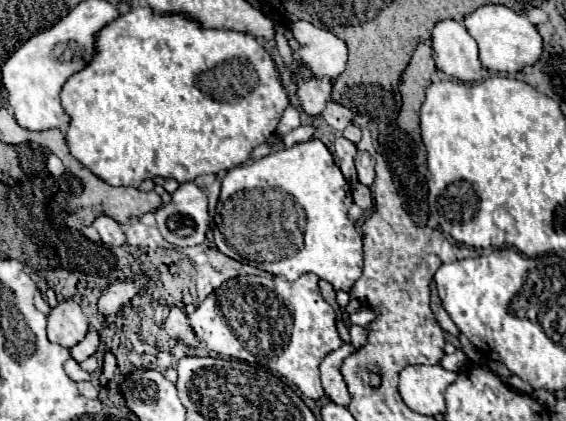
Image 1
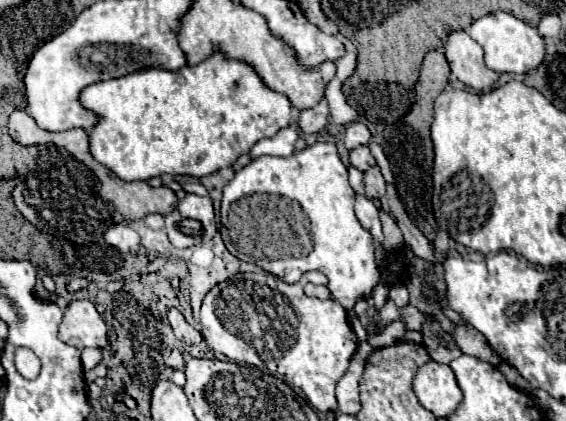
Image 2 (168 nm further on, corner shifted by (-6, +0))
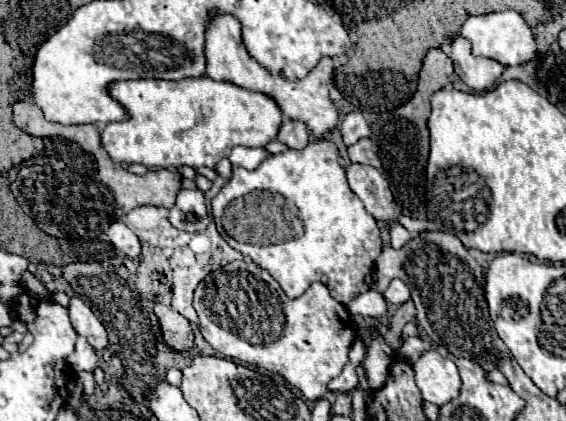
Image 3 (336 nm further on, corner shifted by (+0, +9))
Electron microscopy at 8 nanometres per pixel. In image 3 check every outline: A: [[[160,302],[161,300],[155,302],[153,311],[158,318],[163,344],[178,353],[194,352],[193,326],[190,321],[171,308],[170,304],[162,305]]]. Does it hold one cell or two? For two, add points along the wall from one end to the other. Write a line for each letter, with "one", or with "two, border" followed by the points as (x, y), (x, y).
A: one

